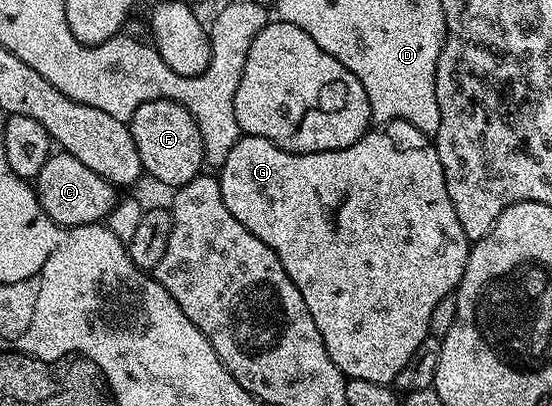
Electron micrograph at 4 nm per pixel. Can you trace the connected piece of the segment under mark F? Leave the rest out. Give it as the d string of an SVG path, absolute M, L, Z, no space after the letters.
M162 97L146 101L133 111L130 122L133 143L137 143L137 155L141 155L144 174L156 177L163 185L178 187L200 176L205 165L203 136L195 117L181 103Z

